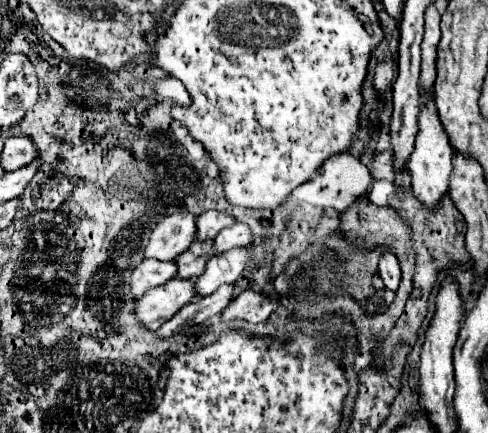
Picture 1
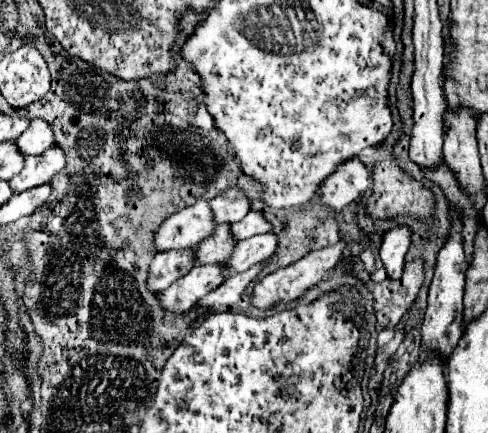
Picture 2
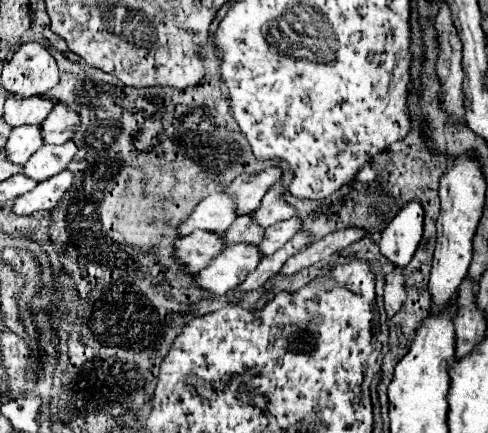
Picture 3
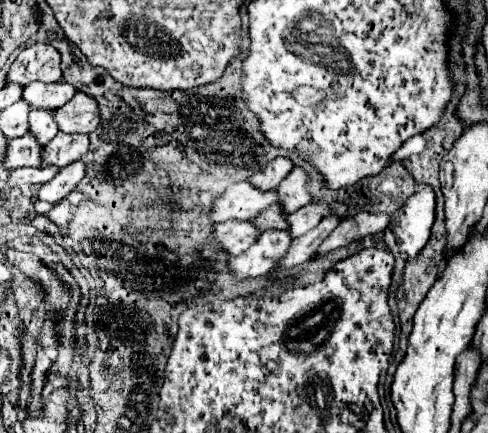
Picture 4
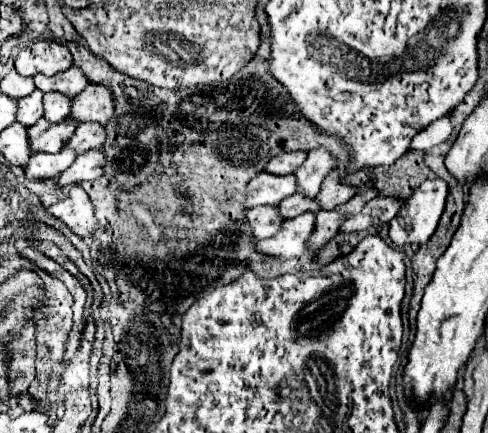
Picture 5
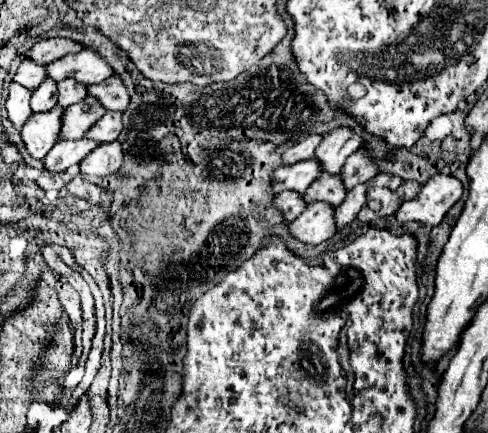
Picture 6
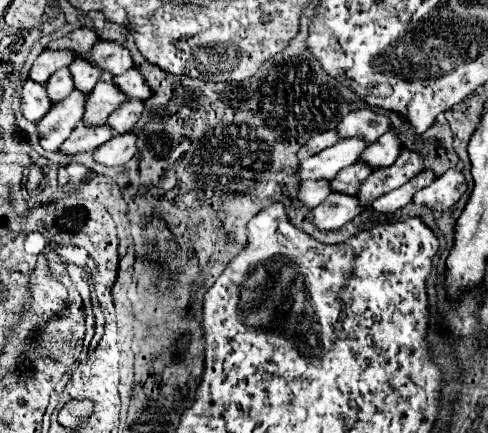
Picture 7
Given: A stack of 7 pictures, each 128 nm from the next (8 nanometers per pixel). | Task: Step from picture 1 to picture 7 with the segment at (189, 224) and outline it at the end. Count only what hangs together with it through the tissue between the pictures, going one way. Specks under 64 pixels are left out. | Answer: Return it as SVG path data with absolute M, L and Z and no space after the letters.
M348 138L336 142L330 148L324 148L320 154L308 160L300 160L298 180L332 180L332 176L336 176L336 172L340 172L342 168L356 164L360 152L366 146L368 144L358 138Z

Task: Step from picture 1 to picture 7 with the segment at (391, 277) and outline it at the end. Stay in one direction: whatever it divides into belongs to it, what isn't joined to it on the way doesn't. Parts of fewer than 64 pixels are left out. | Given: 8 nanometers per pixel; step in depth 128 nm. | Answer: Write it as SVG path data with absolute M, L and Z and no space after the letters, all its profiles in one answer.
M448 170L438 176L430 186L418 190L412 198L414 204L422 204L432 212L444 212L454 206L466 192L466 180L460 170Z

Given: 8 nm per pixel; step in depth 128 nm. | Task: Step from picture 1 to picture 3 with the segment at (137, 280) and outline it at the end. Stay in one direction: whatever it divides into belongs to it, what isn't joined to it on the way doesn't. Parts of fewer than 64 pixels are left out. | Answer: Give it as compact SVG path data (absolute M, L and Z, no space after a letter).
M196 230L186 238L178 238L174 242L176 262L182 266L186 274L196 274L200 268L206 268L212 258L216 258L224 250L224 242L220 234Z

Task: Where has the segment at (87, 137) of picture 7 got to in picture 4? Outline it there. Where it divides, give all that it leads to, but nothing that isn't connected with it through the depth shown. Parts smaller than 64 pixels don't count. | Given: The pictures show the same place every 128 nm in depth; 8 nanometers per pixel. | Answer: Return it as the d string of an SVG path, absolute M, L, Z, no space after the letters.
M18 168L18 170L12 170L10 176L8 176L8 186L10 188L16 188L16 186L22 186L22 184L46 184L48 180L52 180L54 176L58 174L58 168Z

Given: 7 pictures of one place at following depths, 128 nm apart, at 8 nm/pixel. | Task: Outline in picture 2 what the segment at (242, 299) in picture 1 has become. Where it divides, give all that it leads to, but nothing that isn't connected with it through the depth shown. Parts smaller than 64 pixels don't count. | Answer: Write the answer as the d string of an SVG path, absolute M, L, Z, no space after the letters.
M338 242L336 246L326 246L326 248L320 248L320 250L314 250L314 252L308 252L304 258L300 258L298 262L286 266L286 268L280 268L276 270L274 274L262 278L256 282L254 290L252 290L252 298L250 298L250 304L254 308L258 308L260 312L266 312L270 310L274 304L278 302L290 302L290 300L296 300L302 296L304 290L308 290L310 286L318 284L334 266L336 262L342 258L342 252L346 248L346 242Z

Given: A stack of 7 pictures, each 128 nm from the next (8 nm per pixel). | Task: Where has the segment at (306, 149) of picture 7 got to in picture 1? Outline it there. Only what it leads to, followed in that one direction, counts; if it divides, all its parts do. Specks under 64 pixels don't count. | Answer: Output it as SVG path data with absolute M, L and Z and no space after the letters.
M208 210L204 214L198 216L196 220L196 240L204 242L204 240L214 240L216 234L226 228L226 226L232 226L236 220L224 212L218 212L218 210Z

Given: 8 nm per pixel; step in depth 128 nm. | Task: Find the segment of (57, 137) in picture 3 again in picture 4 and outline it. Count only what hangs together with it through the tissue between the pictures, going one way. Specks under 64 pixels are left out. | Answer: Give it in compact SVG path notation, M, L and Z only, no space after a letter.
M76 92L68 104L56 110L56 124L64 134L88 134L96 130L98 122L100 112L96 100L82 92Z

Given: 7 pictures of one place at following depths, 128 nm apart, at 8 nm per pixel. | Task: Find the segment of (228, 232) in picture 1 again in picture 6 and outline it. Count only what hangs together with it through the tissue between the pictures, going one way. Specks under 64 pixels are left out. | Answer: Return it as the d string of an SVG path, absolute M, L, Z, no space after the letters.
M336 128L322 138L314 152L314 160L320 164L322 172L338 174L344 160L360 148L362 140L350 128Z

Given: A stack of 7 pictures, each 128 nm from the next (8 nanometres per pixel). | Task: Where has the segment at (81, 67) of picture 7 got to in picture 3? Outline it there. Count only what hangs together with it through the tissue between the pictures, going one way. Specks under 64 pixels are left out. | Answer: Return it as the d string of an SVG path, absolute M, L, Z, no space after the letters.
M20 126L12 130L12 136L8 138L8 144L4 146L4 152L12 164L24 166L26 160L42 146L42 130L40 126Z

